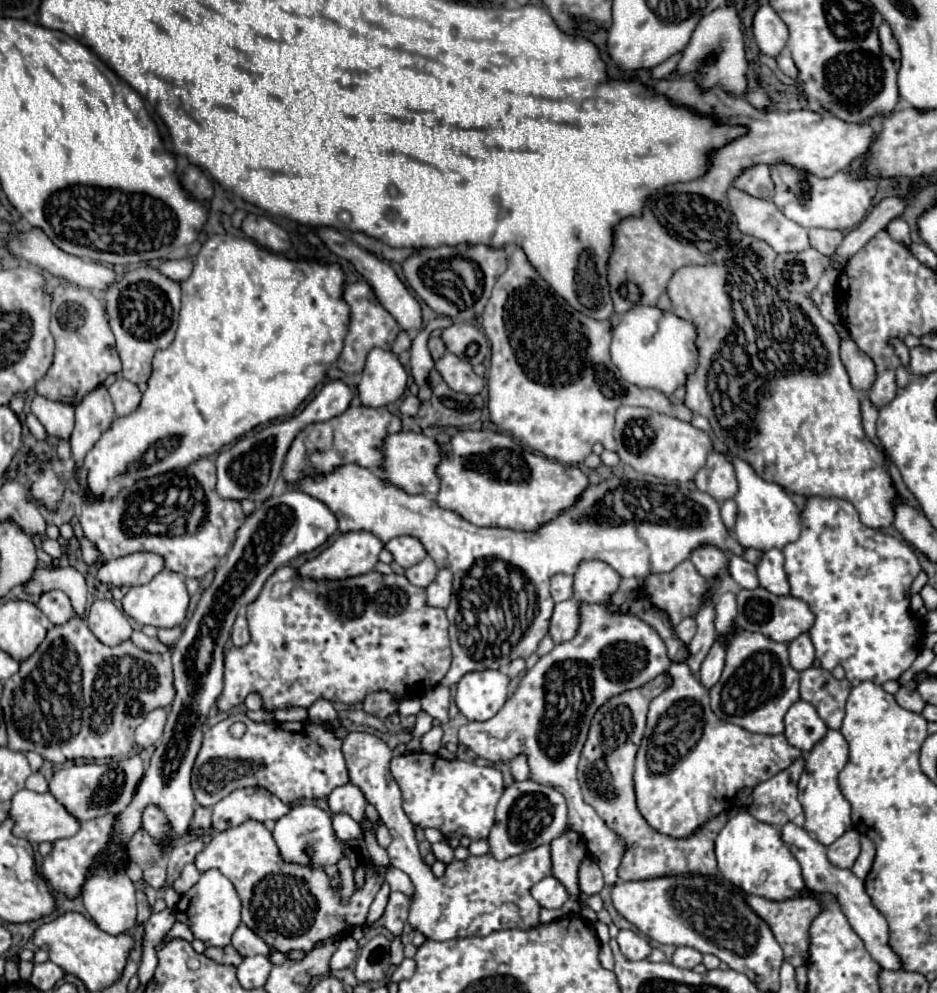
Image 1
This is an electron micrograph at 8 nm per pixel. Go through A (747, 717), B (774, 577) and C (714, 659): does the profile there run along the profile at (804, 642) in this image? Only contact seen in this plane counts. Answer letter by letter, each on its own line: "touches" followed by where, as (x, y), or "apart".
A: touches (790, 661)
B: apart
C: apart

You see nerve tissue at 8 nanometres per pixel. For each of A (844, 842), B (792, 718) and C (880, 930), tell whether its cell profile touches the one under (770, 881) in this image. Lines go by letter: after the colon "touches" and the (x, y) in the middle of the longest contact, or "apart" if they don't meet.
A: apart
B: apart
C: touches (796, 860)

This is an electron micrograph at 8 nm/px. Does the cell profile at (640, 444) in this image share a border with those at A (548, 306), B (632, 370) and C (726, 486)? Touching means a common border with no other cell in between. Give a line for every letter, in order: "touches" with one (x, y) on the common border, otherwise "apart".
A: touches (646, 408)
B: apart
C: touches (703, 465)

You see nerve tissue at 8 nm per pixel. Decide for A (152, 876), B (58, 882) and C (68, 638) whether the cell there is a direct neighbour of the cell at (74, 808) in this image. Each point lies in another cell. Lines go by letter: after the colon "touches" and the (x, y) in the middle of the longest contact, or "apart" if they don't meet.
A: apart
B: touches (99, 816)
C: touches (95, 760)

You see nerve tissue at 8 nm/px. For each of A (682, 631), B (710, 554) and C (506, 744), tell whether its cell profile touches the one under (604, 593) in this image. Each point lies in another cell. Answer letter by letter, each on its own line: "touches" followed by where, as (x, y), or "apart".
A: apart
B: apart
C: touches (592, 603)

